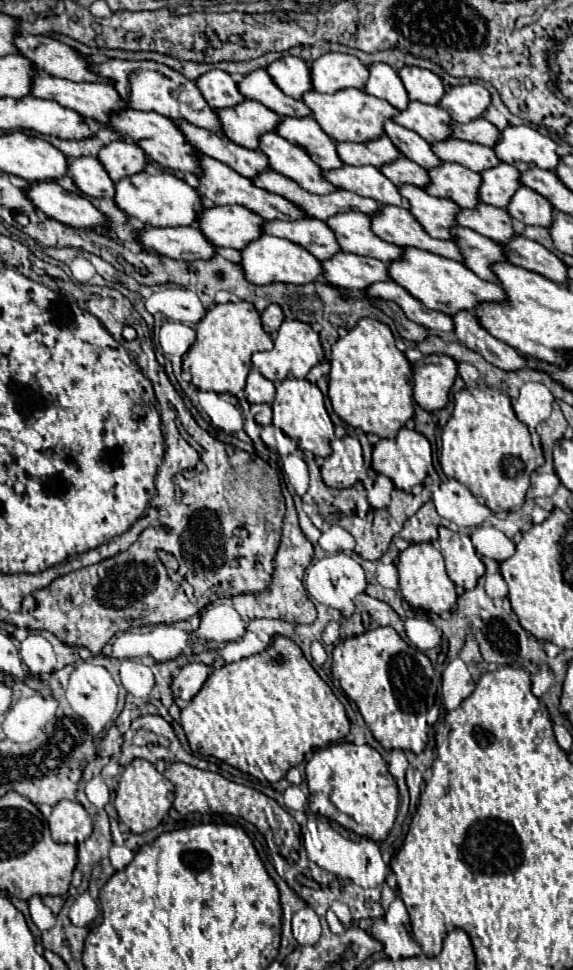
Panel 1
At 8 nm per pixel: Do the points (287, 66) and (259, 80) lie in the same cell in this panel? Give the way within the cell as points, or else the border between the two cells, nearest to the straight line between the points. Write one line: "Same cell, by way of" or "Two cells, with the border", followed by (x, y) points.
Two cells, with the border (266, 69), (272, 76), (274, 83), (286, 95), (302, 100)

